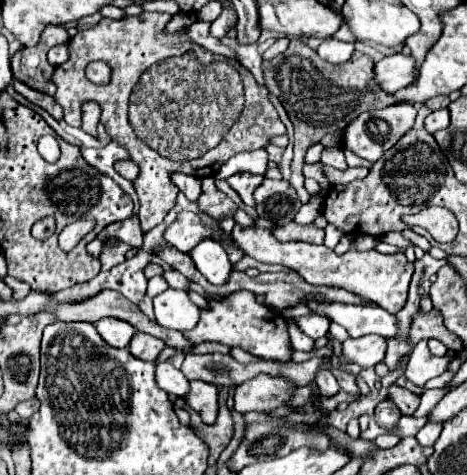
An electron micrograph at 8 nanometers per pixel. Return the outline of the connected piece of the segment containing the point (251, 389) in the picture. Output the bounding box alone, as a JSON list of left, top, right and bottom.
[234,374,296,414]

